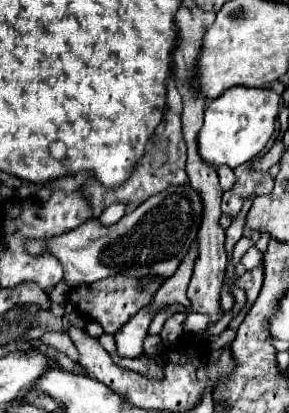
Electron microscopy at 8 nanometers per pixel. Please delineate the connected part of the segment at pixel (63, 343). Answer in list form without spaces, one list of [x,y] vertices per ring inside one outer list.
[[[63,331],[43,333],[41,341],[43,341],[45,345],[49,345],[49,347],[59,349],[59,351],[61,351],[61,353],[65,353],[67,357],[71,357],[73,361],[77,361],[77,349],[75,349],[75,345],[73,345],[73,341],[69,339],[69,335],[67,335],[67,333],[63,333]]]

